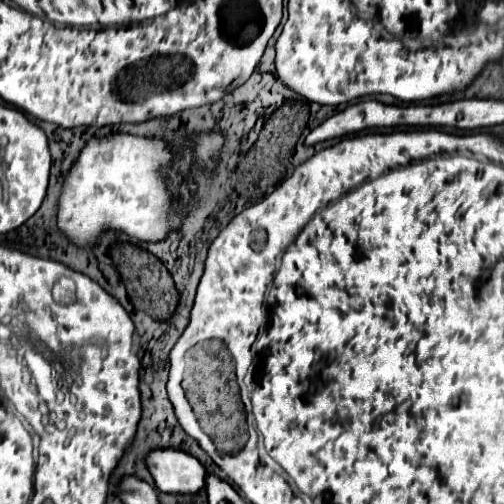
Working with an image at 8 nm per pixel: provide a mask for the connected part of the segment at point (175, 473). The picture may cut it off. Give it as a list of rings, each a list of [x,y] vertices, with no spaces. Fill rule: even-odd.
[[[154,449],[146,457],[146,467],[154,477],[156,487],[164,493],[198,493],[204,489],[206,469],[192,457],[182,455],[180,449]]]

